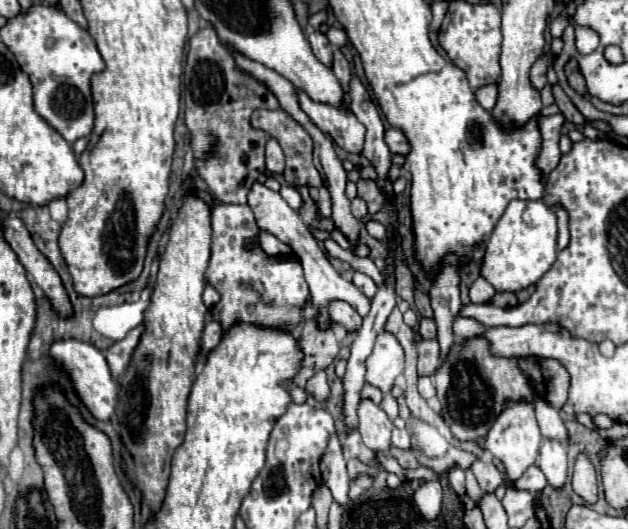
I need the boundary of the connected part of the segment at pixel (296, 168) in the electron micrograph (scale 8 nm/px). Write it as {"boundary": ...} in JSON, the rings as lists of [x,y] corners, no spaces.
{"boundary":[[[281,108],[279,110],[255,110],[251,116],[251,126],[267,132],[267,136],[275,138],[281,144],[283,154],[285,154],[285,162],[287,162],[285,172],[283,172],[287,184],[291,184],[291,186],[315,186],[315,188],[323,186],[323,180],[321,180],[317,168],[313,166],[313,140],[297,120],[293,120]]]}

